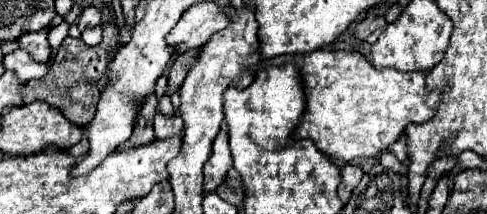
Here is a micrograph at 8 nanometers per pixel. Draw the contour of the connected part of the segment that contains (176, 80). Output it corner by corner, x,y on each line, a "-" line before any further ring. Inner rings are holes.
194,48
194,50
188,50
188,52
178,54
178,56
174,58
174,64
172,64
170,72
168,72
168,94
174,94
174,92
180,88
186,72
188,72
190,64
196,60
198,52
200,52
200,50

